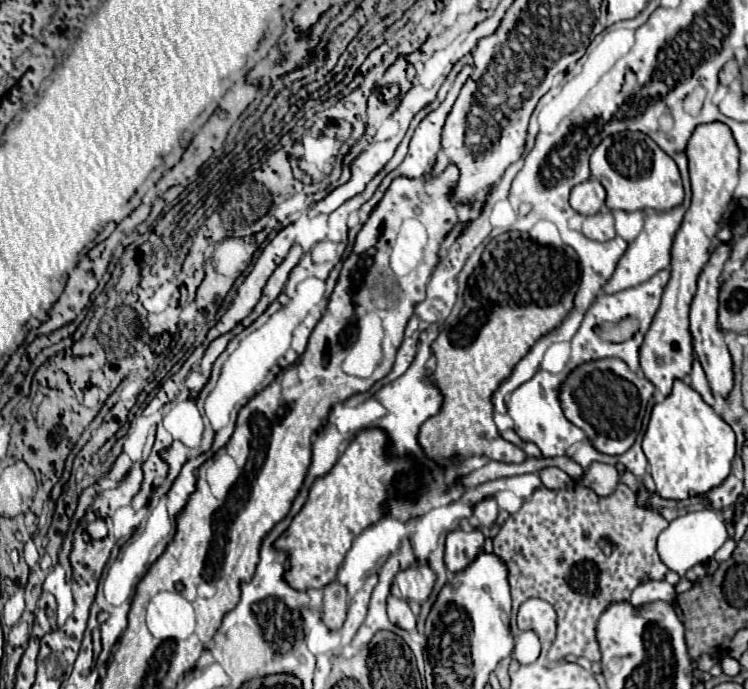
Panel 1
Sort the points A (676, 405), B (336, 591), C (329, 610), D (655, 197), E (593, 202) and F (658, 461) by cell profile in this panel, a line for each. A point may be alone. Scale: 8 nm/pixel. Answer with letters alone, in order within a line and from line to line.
A F
B C
D
E

